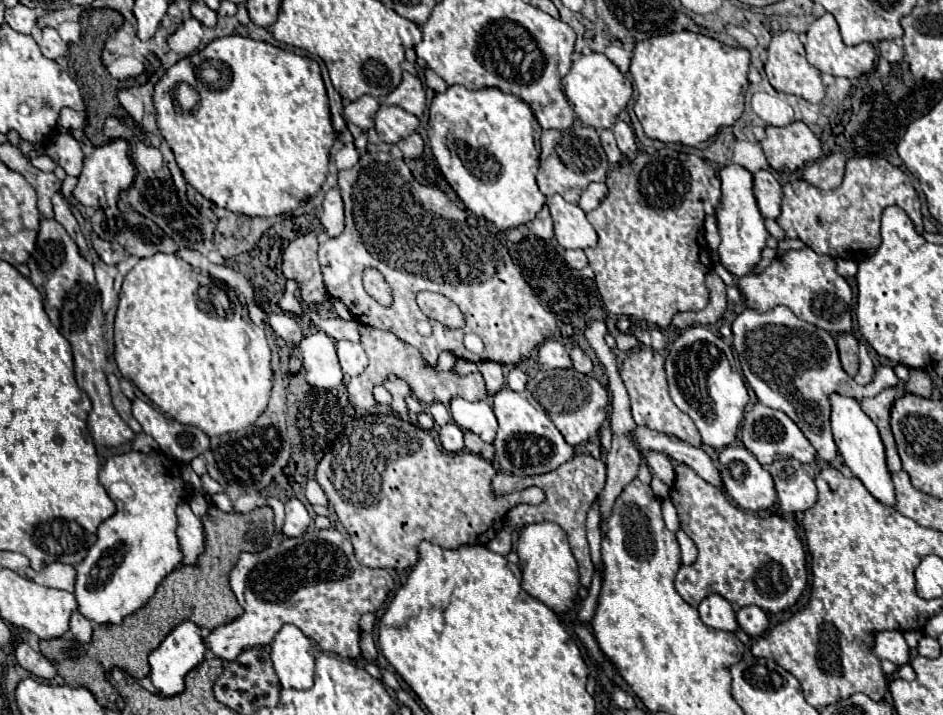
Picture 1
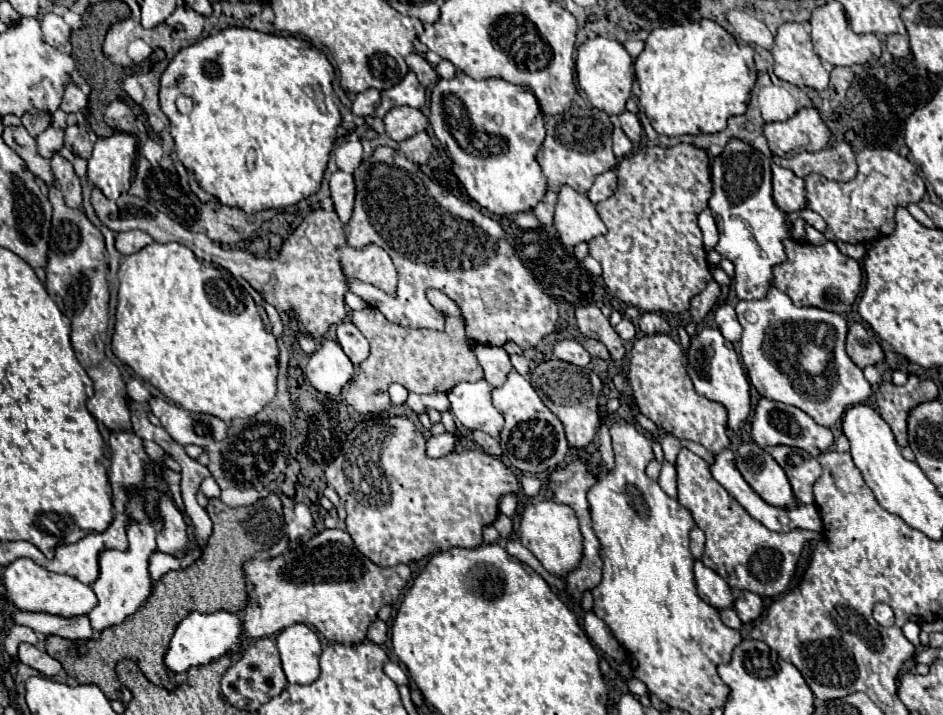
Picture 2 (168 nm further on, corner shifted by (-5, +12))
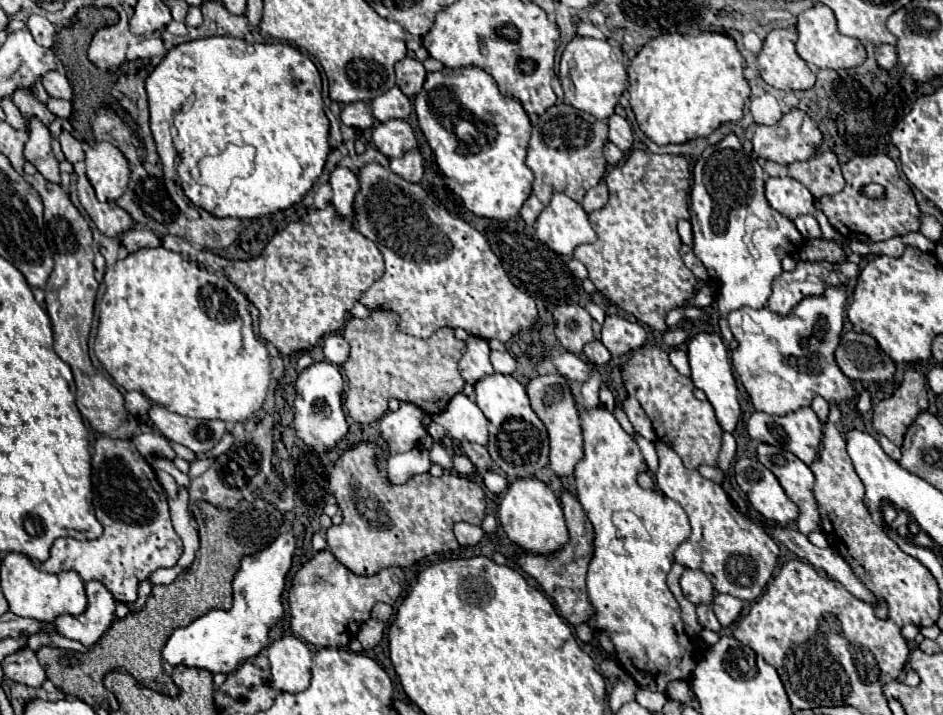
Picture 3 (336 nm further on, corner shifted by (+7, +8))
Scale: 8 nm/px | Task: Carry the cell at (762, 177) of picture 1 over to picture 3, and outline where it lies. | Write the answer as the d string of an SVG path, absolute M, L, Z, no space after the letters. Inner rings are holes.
M768 178L766 180L766 198L772 208L788 218L796 218L800 214L810 214L824 222L824 214L814 206L814 196L792 178Z

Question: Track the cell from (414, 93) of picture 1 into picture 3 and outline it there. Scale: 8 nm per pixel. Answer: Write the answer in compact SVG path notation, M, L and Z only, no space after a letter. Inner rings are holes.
M398 86L390 88L388 92L384 92L382 96L378 96L376 100L372 100L372 112L374 112L374 118L380 120L380 122L386 122L386 120L392 120L392 118L408 118L412 110L412 104L408 100L408 96L404 96L400 92Z

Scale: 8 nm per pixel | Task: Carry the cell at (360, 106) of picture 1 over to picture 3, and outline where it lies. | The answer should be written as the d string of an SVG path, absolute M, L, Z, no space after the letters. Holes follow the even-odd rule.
M352 102L346 104L342 108L342 124L350 126L350 128L358 128L358 130L366 130L372 128L376 124L374 116L372 116L372 108L366 102Z

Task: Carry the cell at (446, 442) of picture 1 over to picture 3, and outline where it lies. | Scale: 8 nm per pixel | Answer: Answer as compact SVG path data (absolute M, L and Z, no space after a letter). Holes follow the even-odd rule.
M420 444L416 452L402 452L386 460L386 480L388 484L406 484L408 478L424 474L428 472L428 468L430 468L428 450Z

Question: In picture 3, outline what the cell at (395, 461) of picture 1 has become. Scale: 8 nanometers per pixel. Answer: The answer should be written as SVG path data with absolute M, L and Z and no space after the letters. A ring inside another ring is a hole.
M360 442L334 464L330 474L330 490L336 496L340 510L344 512L344 520L340 526L332 526L326 530L326 542L334 558L340 564L344 564L350 572L358 576L374 576L388 566L412 566L434 552L448 552L460 548L452 532L452 526L456 522L470 522L476 526L482 524L482 518L486 514L486 498L484 490L472 478L458 476L452 472L444 472L440 478L420 474L408 480L408 484L390 486L384 480L386 470L380 468L380 464L376 464L376 456L380 456L380 446Z

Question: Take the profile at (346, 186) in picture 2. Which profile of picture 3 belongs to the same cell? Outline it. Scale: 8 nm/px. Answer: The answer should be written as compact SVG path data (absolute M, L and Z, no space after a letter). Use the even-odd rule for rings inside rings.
M336 168L330 174L330 186L334 190L334 198L332 204L334 208L342 214L342 216L350 216L352 214L352 204L354 204L354 196L360 190L358 184L358 176L354 172L350 172L348 168Z

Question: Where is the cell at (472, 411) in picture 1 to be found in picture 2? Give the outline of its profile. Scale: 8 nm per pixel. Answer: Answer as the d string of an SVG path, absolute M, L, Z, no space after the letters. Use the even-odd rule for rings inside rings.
M486 380L458 382L448 392L448 400L452 414L462 422L464 428L468 430L480 428L490 436L498 436L504 426L504 418L494 408L490 392L492 386Z

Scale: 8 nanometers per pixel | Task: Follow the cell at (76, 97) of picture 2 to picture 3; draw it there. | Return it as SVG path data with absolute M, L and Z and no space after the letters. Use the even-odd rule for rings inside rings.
M46 72L46 74L44 74L44 88L46 88L48 96L52 96L52 98L72 100L72 86L70 86L70 82L66 80L64 74Z

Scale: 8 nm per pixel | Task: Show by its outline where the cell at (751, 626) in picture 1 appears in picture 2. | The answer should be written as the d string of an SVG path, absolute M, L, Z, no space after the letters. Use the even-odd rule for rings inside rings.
M740 592L740 596L734 602L734 610L738 612L738 616L744 624L754 622L762 614L762 608L764 608L764 602L754 592Z

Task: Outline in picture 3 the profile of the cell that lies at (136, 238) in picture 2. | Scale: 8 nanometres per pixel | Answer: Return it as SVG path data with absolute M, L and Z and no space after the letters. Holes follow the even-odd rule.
M134 228L134 230L124 234L122 246L128 252L136 252L136 250L148 248L148 246L162 246L162 238L156 232L148 230L148 228Z

